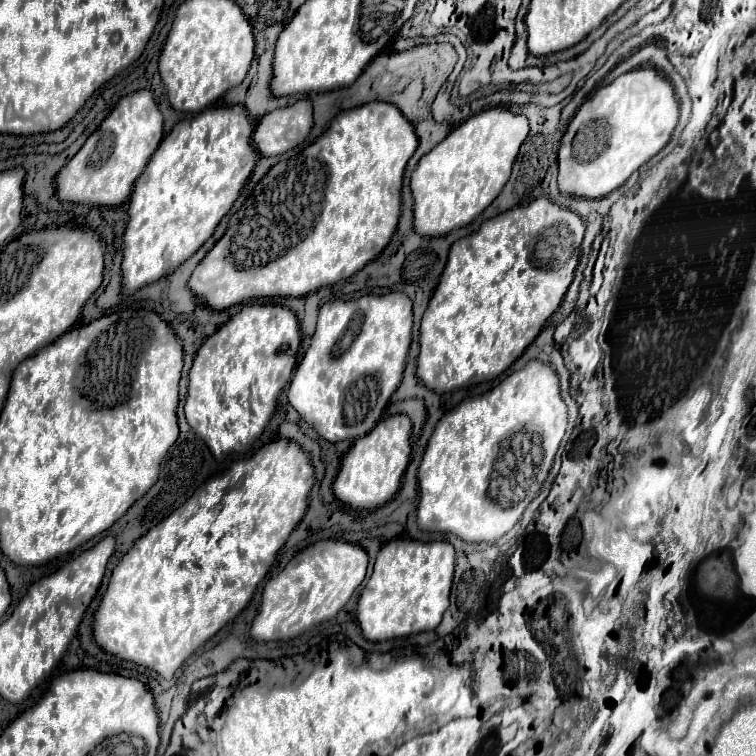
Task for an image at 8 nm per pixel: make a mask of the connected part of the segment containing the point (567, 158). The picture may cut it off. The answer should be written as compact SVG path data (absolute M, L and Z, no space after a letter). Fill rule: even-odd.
M651 67L623 73L613 83L597 89L579 107L561 139L557 153L561 193L597 199L615 191L635 169L639 169L667 145L677 119L679 101L675 99L673 85ZM583 125L607 125L607 149L603 149L599 157L591 157L591 161L575 161L575 137L579 137L579 129L583 129Z

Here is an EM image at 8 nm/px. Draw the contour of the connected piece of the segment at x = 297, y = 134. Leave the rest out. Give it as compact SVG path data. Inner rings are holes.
M309 101L275 109L261 117L253 133L253 147L259 155L281 155L305 141L313 125Z

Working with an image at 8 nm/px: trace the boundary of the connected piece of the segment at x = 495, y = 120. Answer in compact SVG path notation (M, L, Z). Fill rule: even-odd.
M501 107L485 109L451 131L419 159L419 165L411 175L413 231L425 237L441 237L469 225L481 215L509 181L515 157L527 135L527 117L513 115Z

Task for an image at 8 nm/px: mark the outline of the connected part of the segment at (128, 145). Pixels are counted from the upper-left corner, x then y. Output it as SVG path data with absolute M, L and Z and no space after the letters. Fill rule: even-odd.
M149 89L125 95L99 129L85 141L79 153L57 173L57 197L59 201L119 207L133 191L135 179L143 173L151 155L163 139L163 115ZM103 155L109 155L103 163Z

